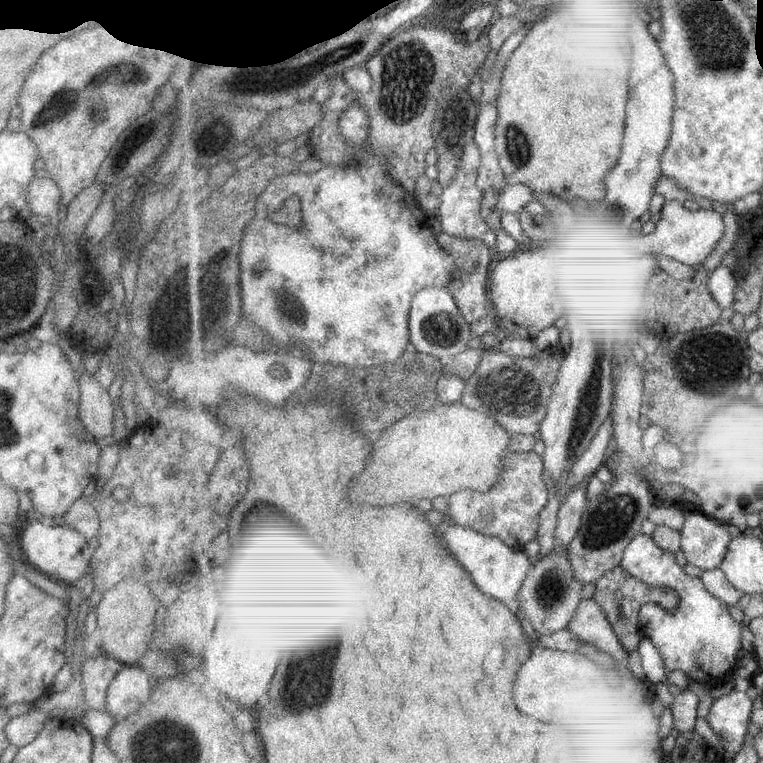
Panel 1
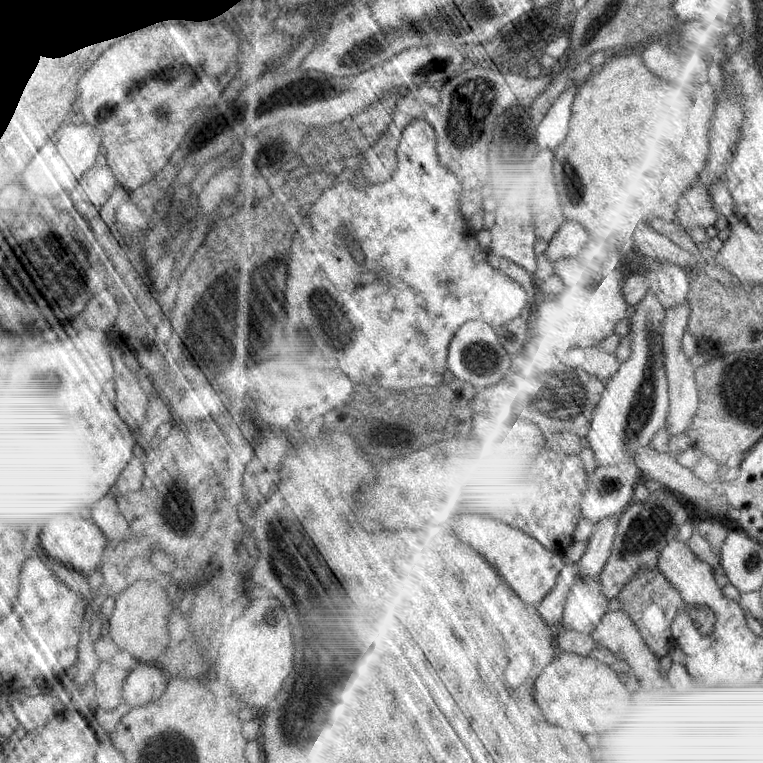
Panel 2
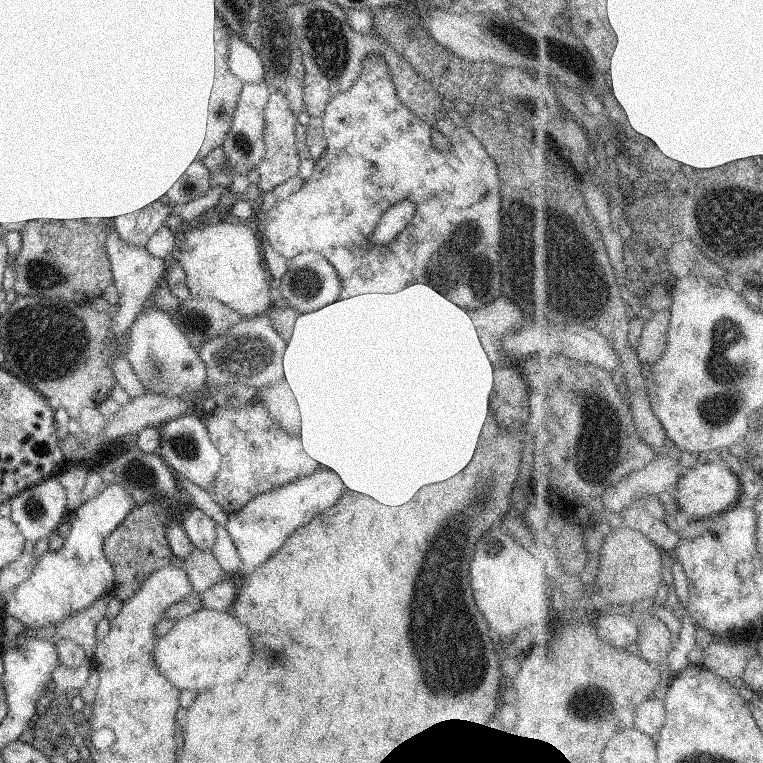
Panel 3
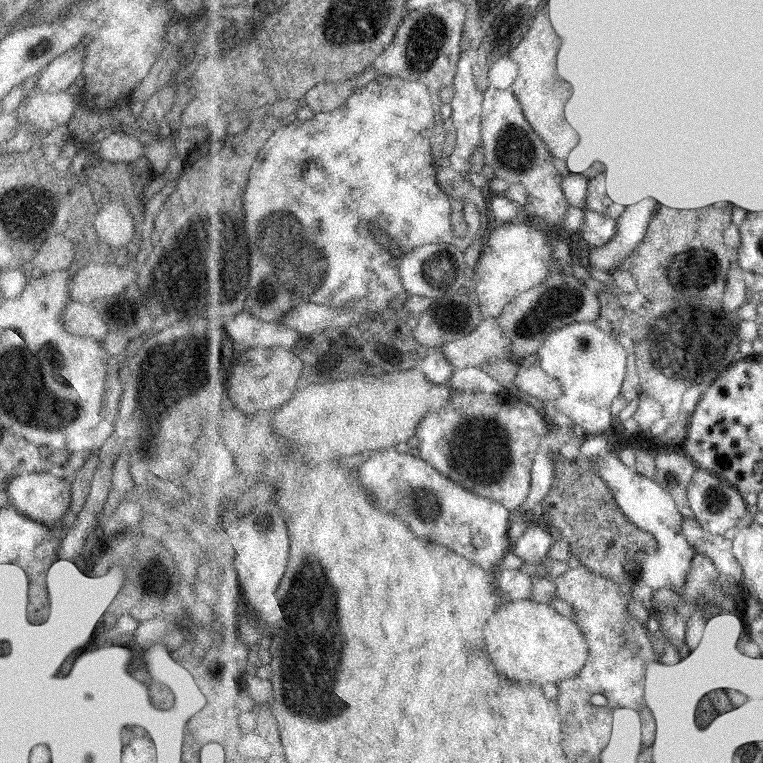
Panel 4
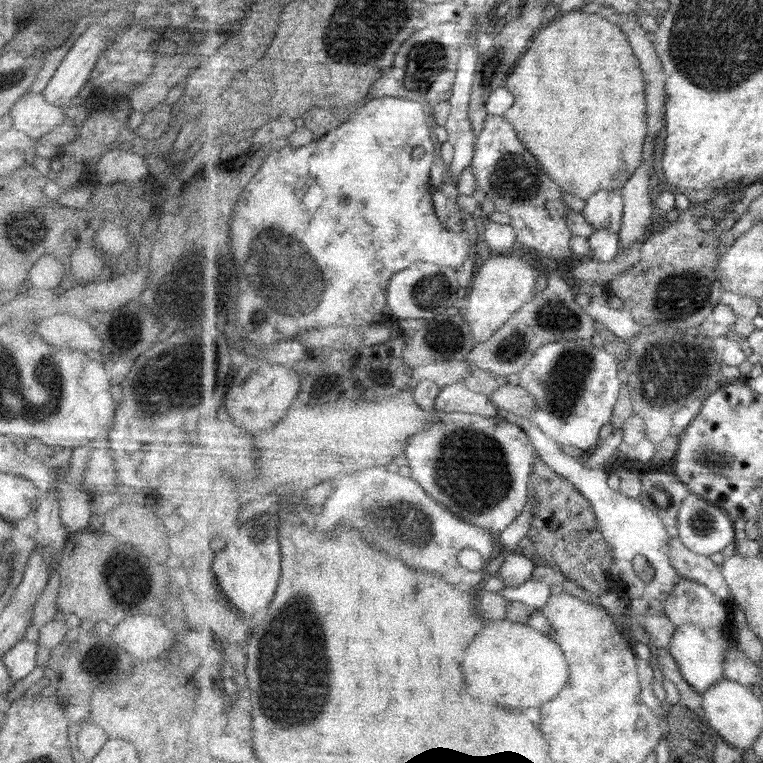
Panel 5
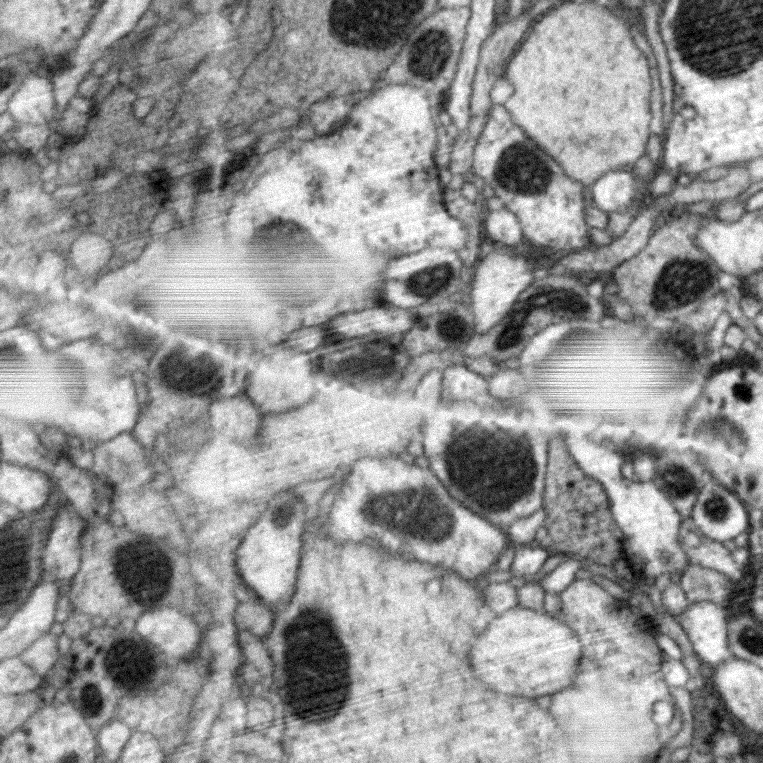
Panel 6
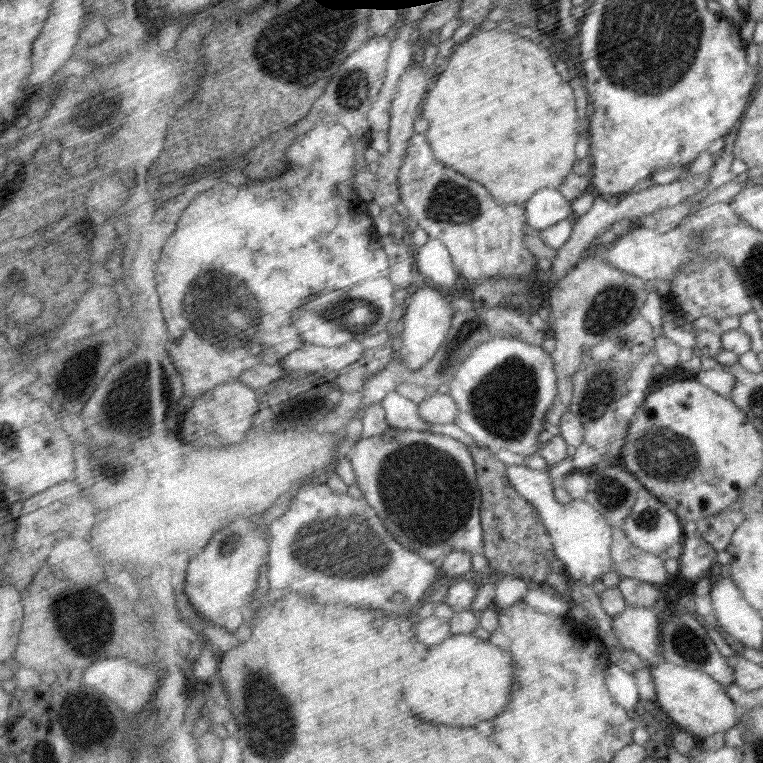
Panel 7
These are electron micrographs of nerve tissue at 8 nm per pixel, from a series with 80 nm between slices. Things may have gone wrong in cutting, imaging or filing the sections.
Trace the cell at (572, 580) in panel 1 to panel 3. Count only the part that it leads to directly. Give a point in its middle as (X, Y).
(202, 570)

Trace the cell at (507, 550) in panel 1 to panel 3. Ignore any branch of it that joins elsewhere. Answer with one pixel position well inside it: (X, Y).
(267, 520)

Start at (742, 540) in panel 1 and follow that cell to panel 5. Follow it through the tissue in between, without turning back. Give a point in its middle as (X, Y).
(756, 586)

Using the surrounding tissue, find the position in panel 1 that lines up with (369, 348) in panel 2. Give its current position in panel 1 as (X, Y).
(324, 330)

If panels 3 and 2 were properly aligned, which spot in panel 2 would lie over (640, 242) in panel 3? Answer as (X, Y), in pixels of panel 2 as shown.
(142, 297)

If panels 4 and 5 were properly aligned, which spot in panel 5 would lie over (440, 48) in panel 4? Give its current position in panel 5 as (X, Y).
(438, 68)

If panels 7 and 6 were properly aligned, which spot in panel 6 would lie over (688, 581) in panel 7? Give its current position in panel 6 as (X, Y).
(746, 570)

